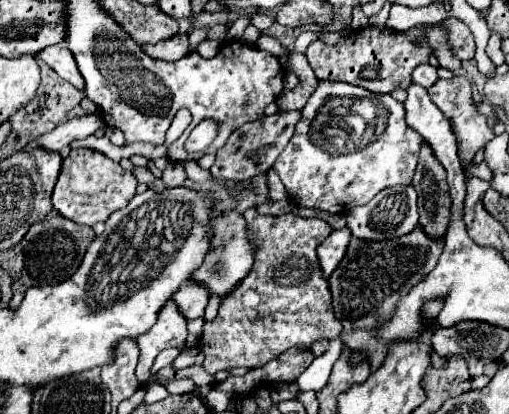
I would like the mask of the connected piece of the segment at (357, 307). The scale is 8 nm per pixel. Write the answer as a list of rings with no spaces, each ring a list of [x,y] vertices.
[[[416,225],[416,229],[404,237],[384,241],[364,241],[352,235],[344,259],[328,279],[334,315],[344,327],[342,333],[350,335],[364,329],[378,335],[382,325],[392,319],[398,301],[406,297],[416,283],[424,281],[424,277],[428,277],[428,273],[436,267],[442,247],[444,237],[428,237],[420,225]]]

